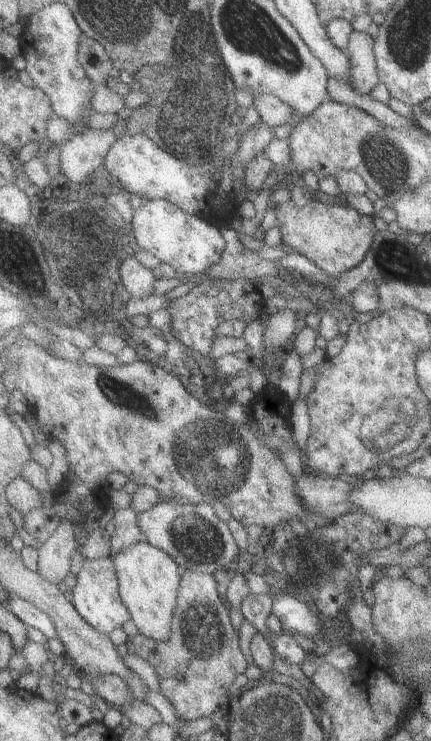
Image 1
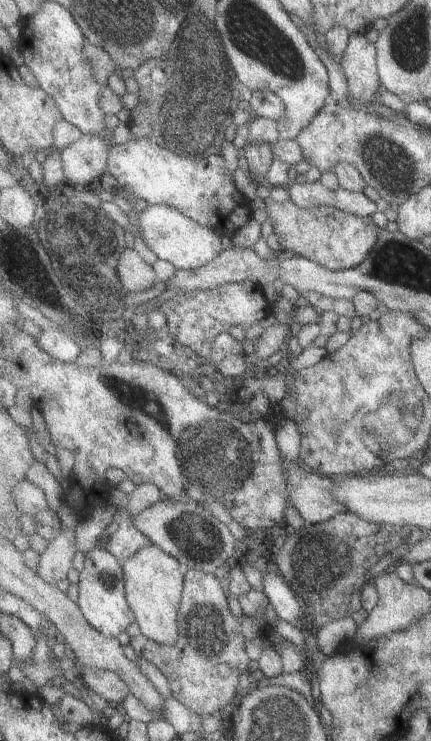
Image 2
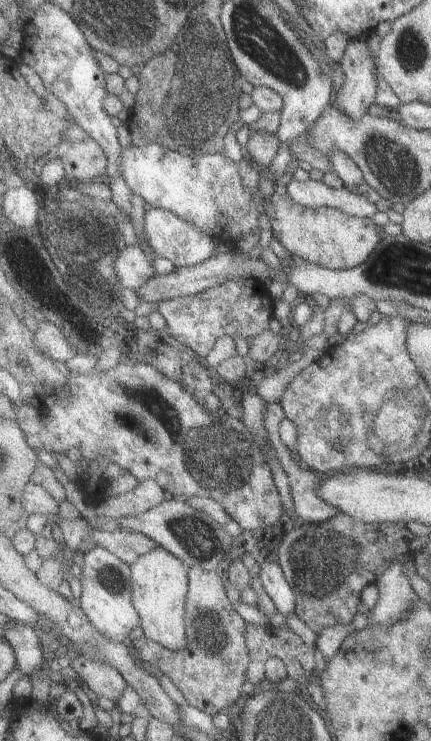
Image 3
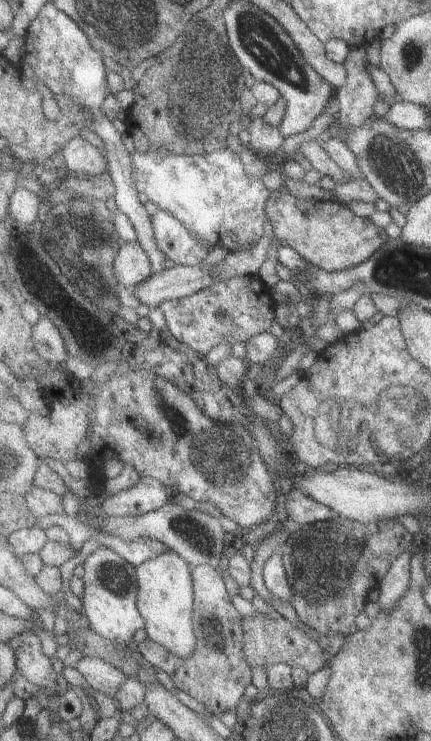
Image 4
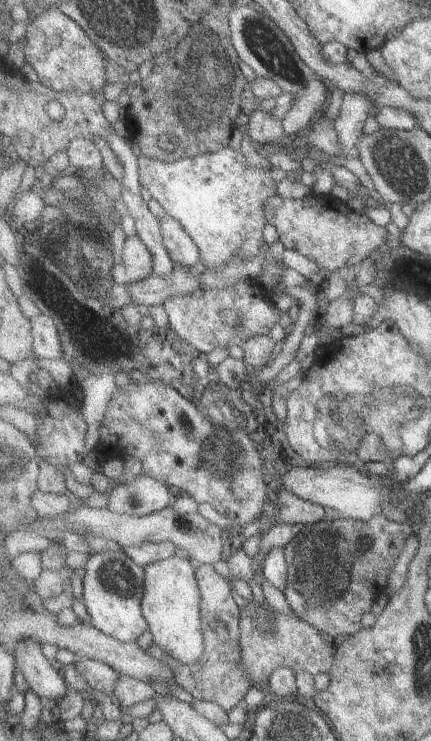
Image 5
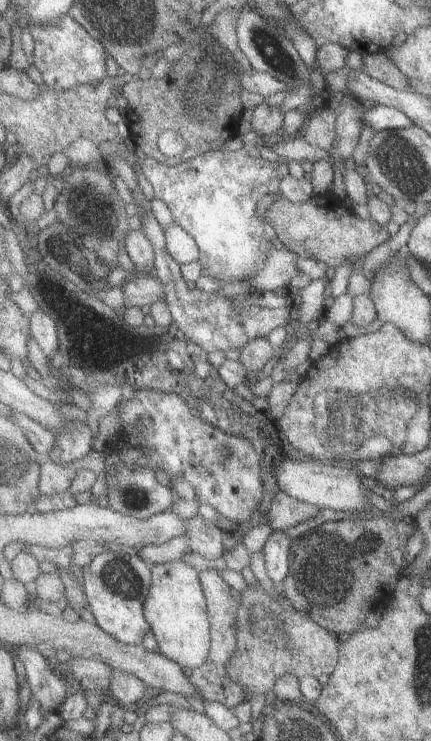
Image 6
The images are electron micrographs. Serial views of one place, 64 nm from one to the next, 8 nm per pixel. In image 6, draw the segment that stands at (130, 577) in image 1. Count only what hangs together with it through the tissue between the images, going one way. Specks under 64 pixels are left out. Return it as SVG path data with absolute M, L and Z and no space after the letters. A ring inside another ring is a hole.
M169 560L151 566L151 588L145 596L145 616L165 658L179 666L197 668L211 652L211 626L207 616L207 596L199 572L183 560Z

